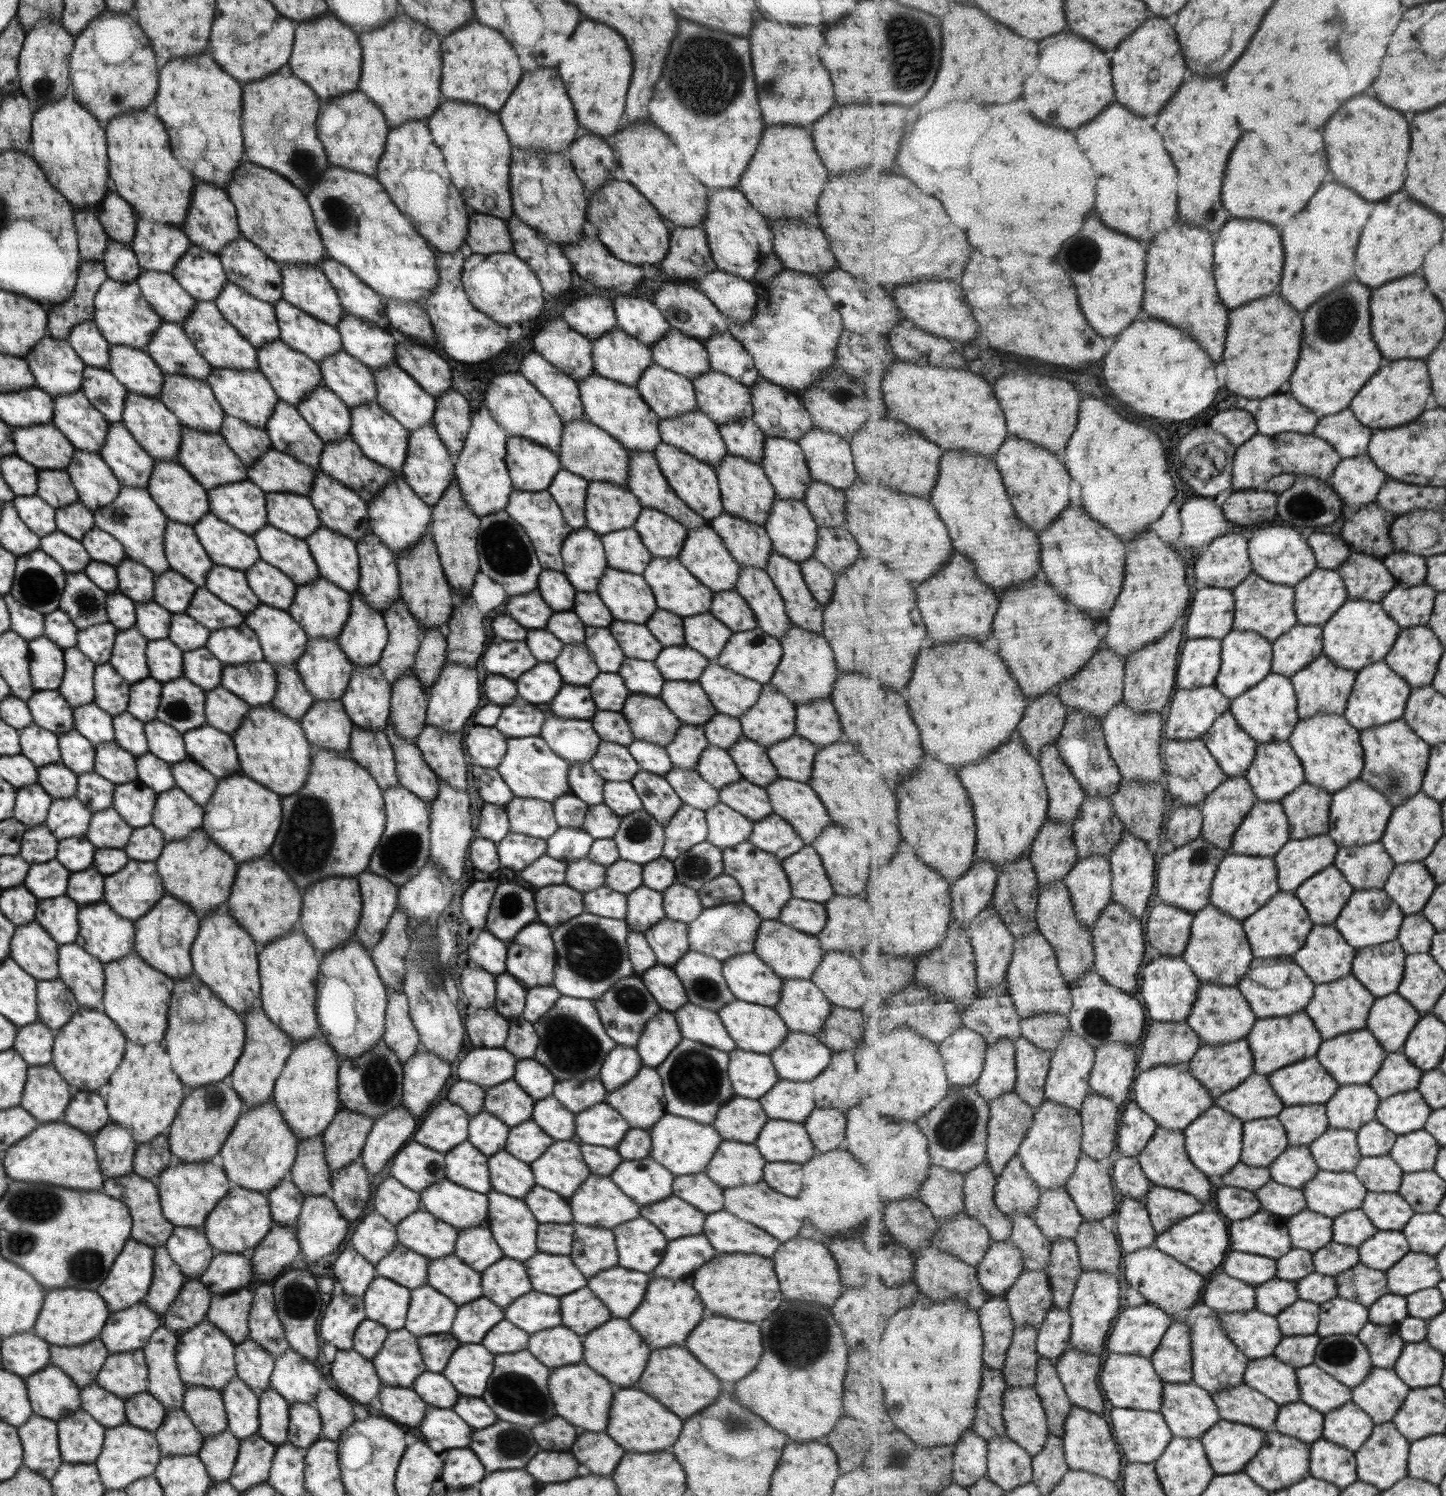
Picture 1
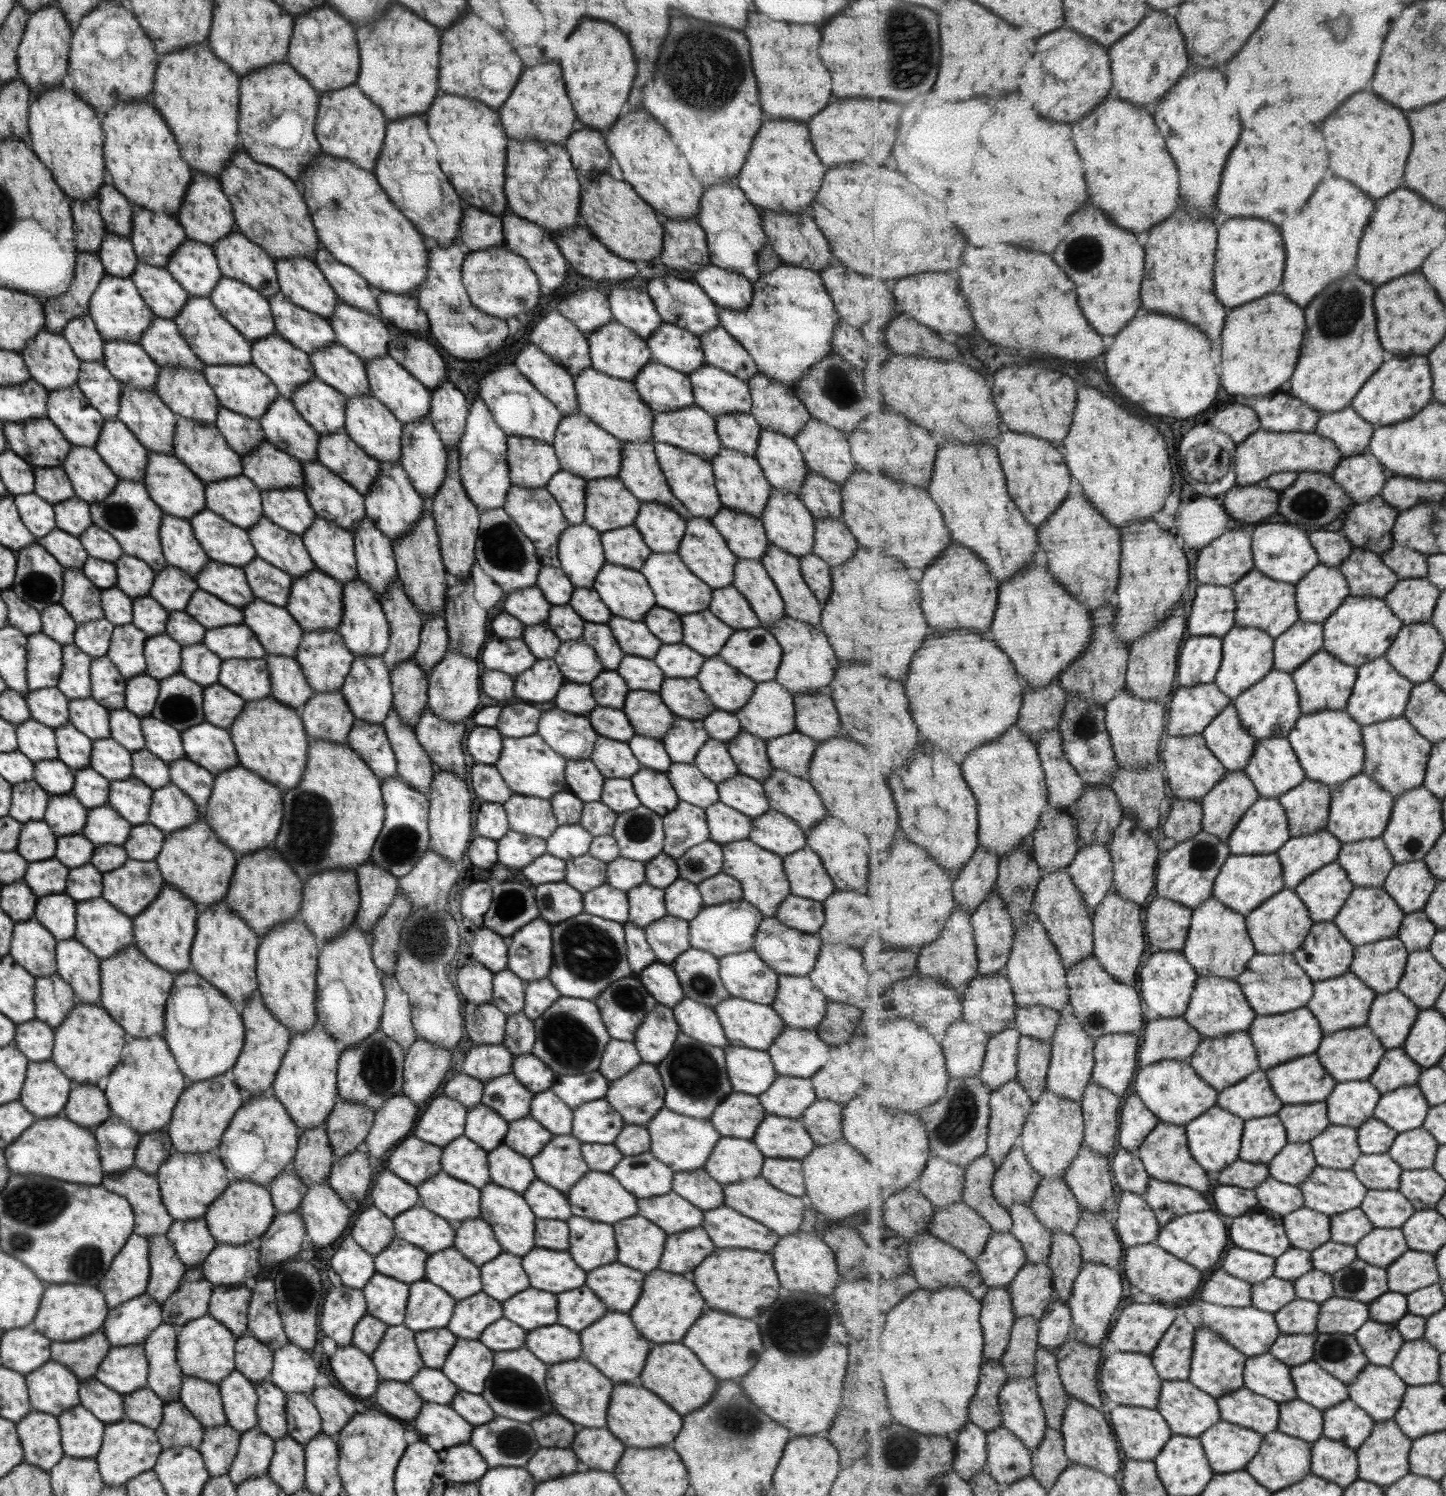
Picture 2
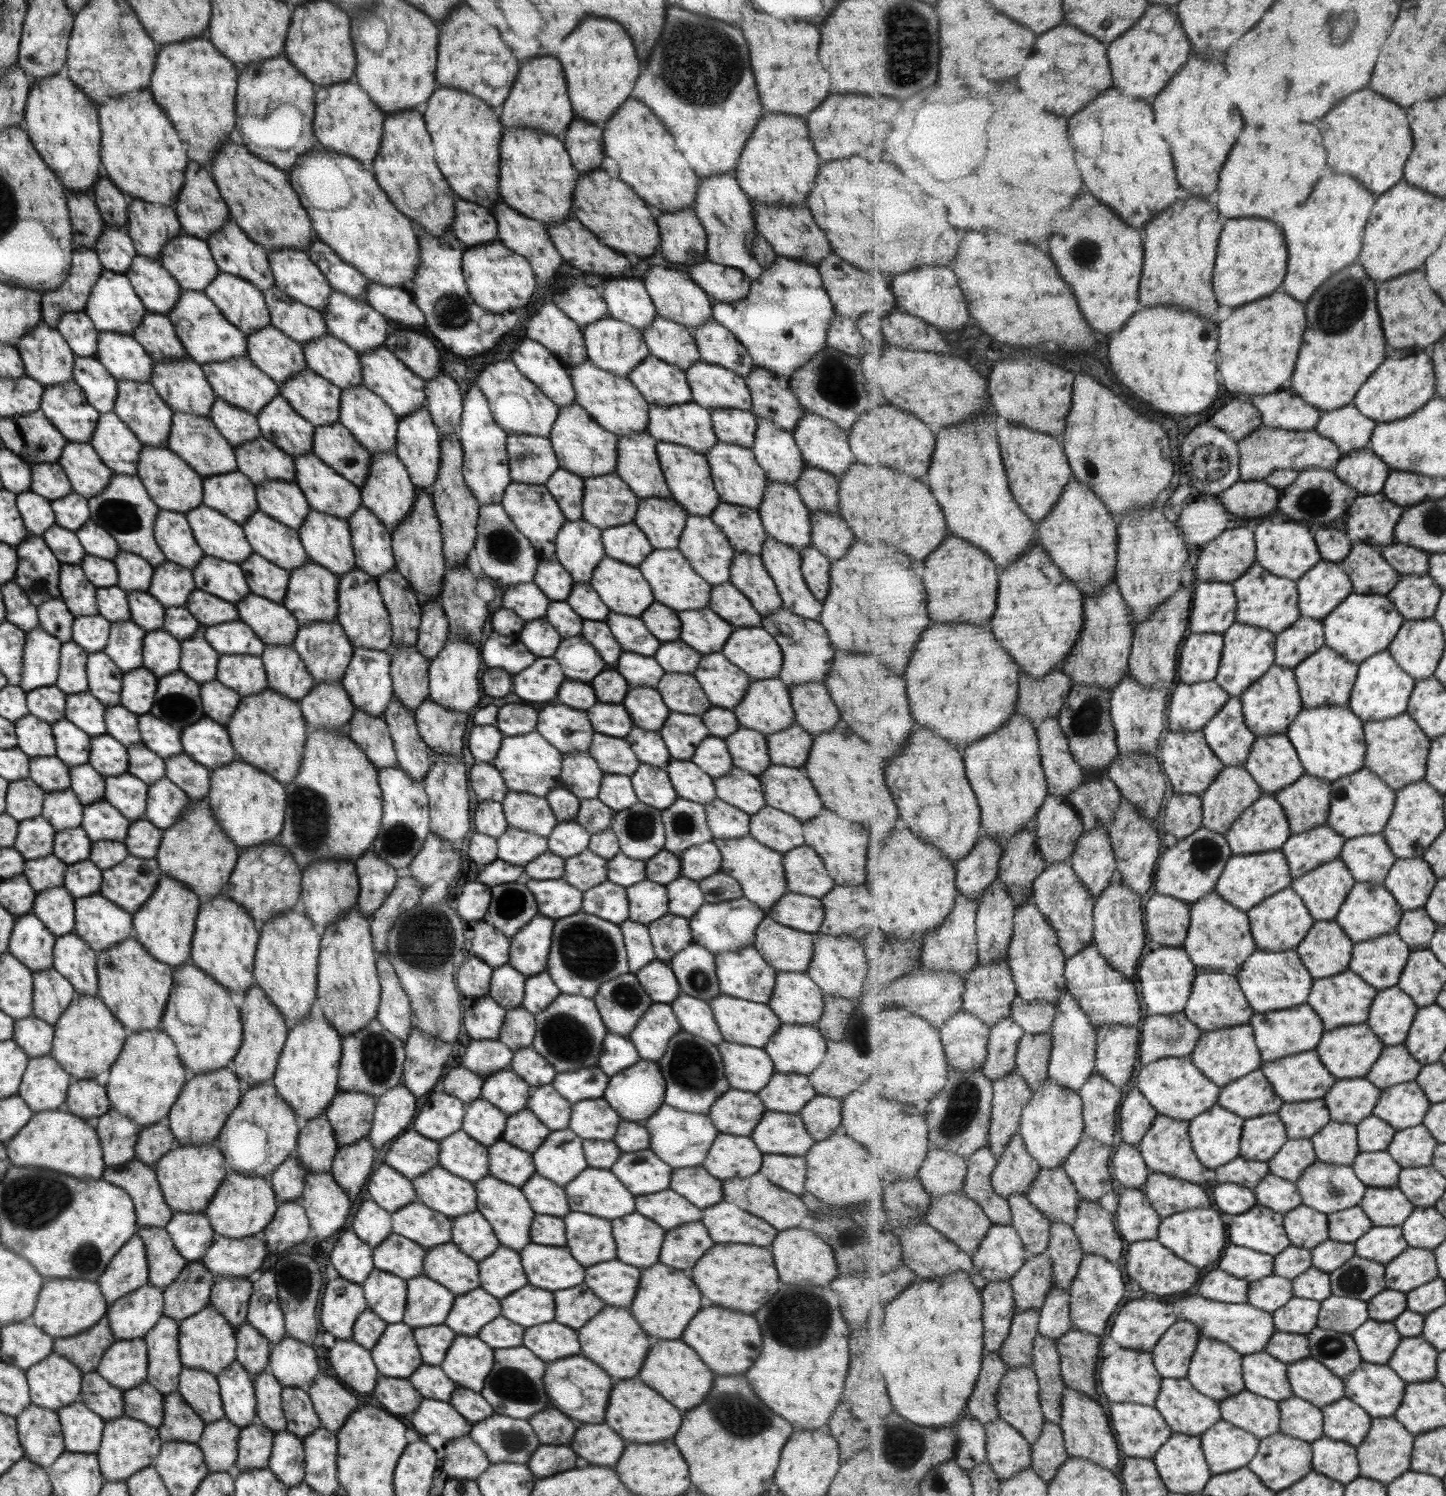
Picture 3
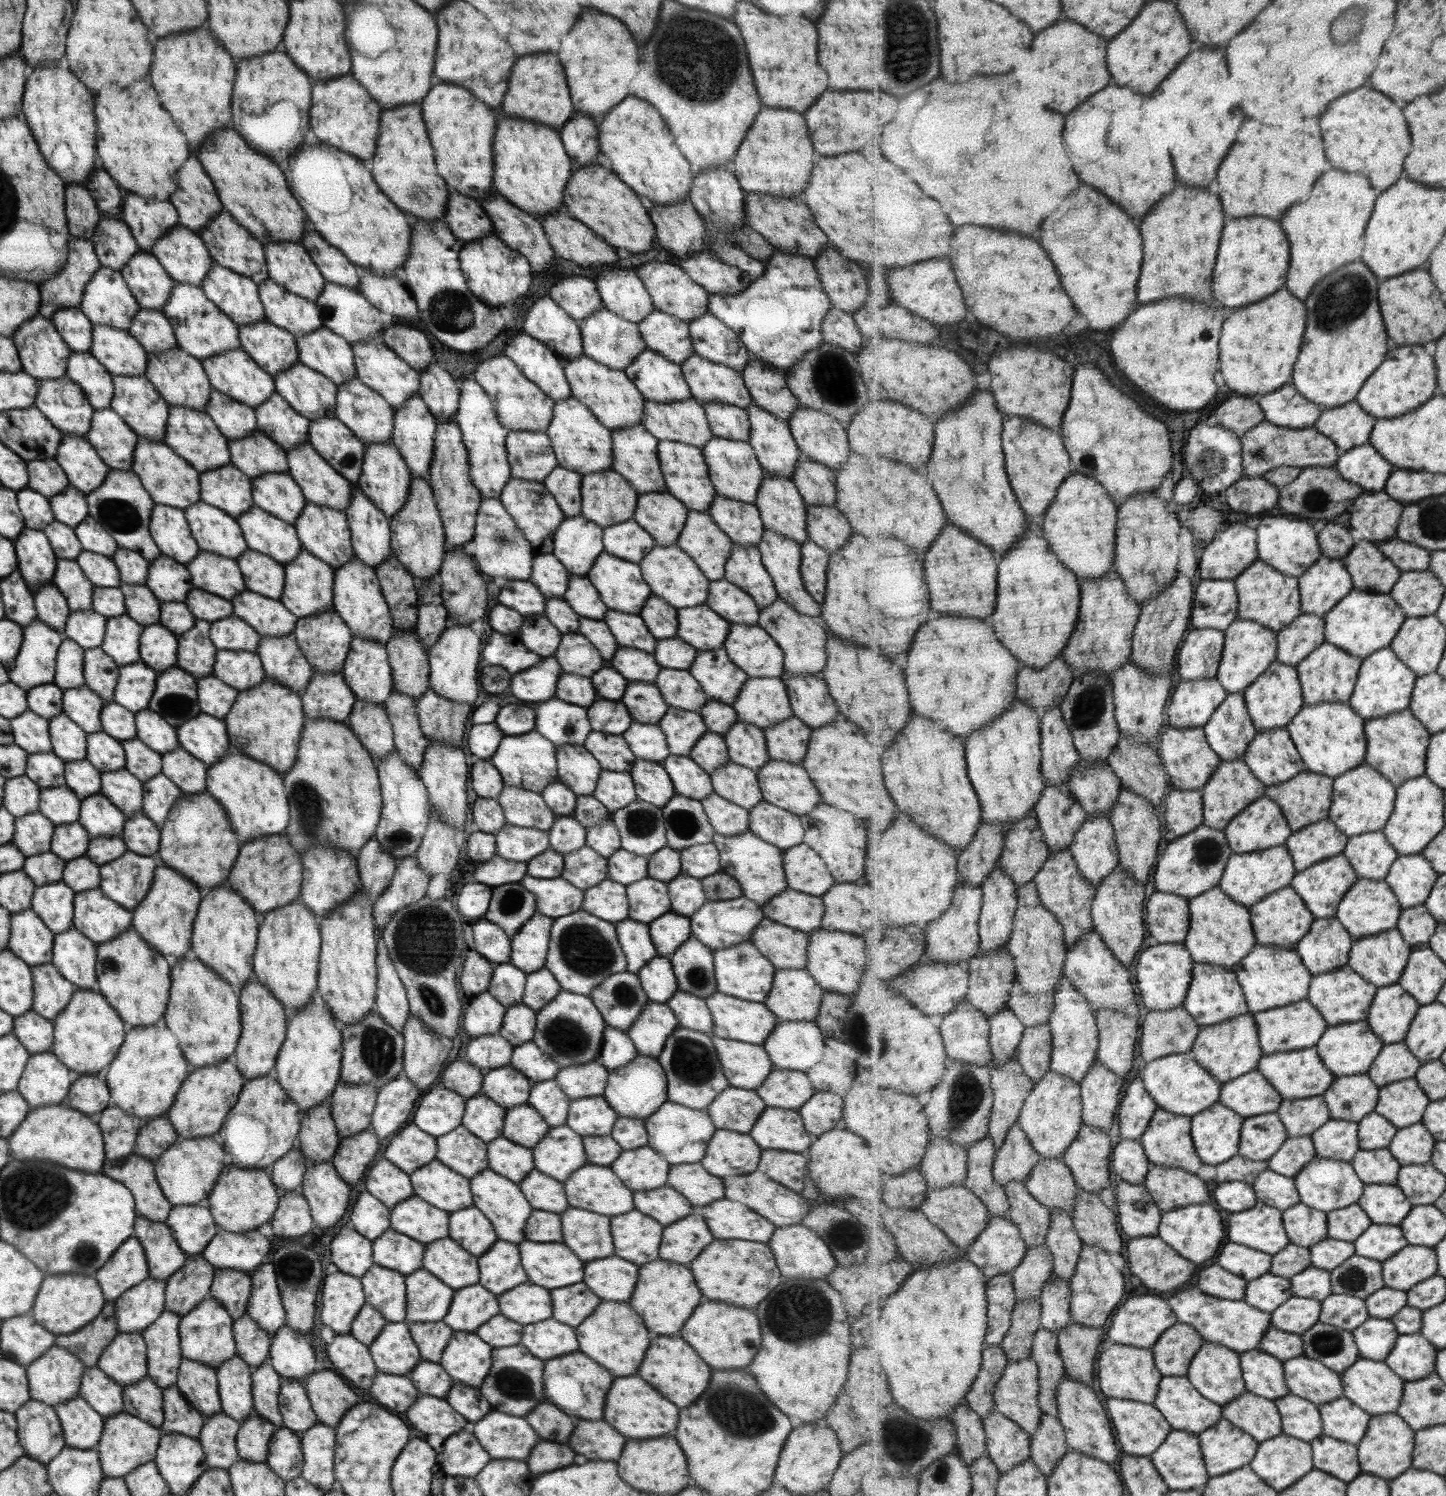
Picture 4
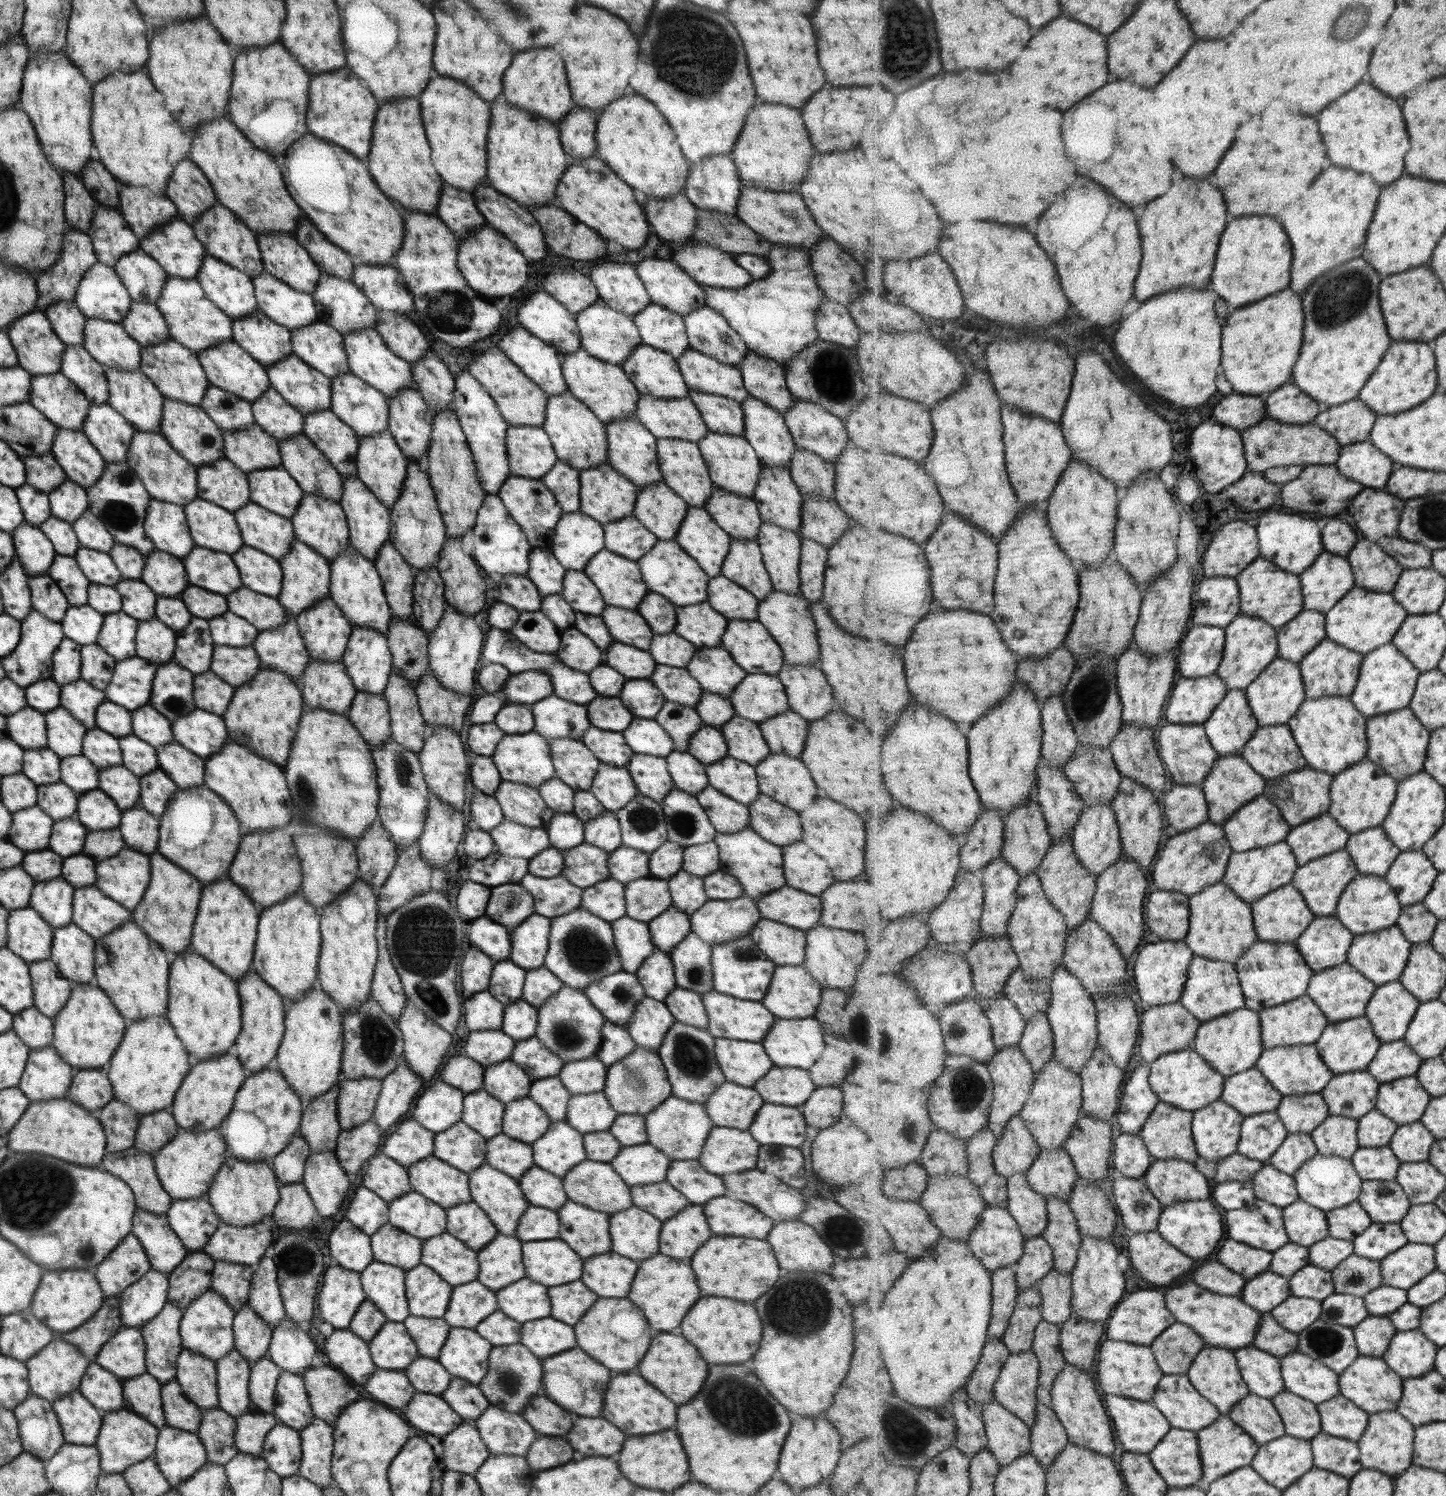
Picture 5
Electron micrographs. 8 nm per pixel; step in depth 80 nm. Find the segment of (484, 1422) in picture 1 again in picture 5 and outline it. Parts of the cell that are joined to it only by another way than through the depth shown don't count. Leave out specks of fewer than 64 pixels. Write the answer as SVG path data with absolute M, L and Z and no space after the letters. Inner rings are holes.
M452 1377L447 1388L439 1396L462 1419L475 1420L490 1406L476 1386L455 1377Z

